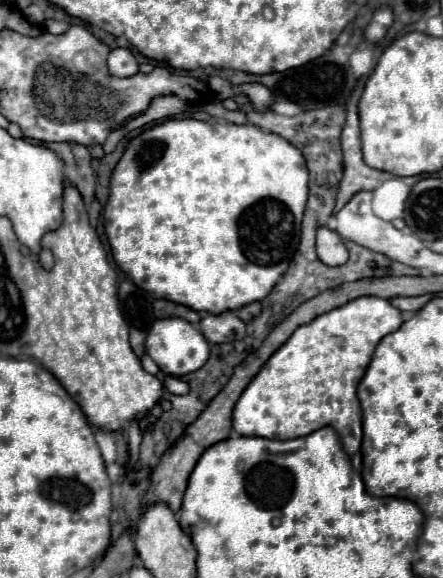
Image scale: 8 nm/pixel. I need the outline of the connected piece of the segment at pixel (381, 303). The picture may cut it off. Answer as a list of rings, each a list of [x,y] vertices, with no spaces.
[[[365,296],[299,326],[241,394],[233,410],[233,430],[239,436],[291,440],[331,426],[341,436],[347,454],[359,452],[363,430],[357,384],[361,382],[379,340],[385,334],[395,332],[401,324],[401,312],[391,306],[389,300]]]

